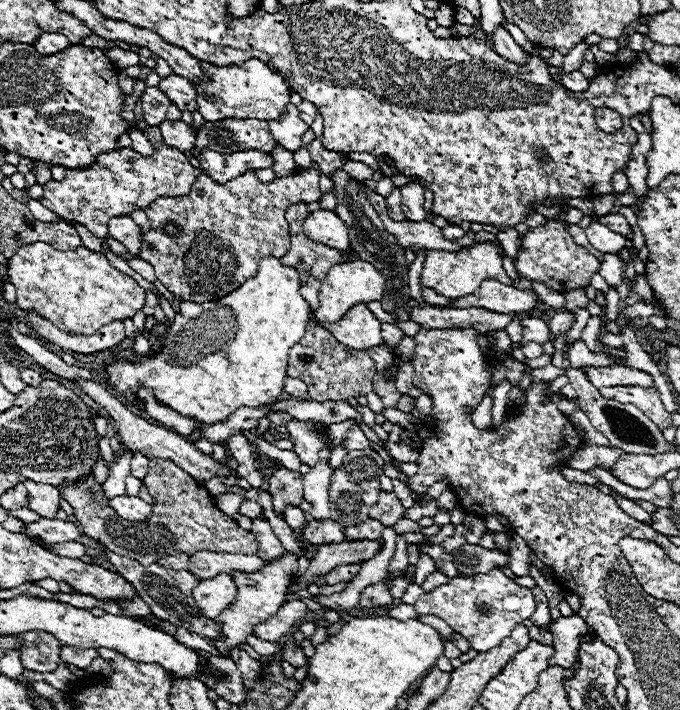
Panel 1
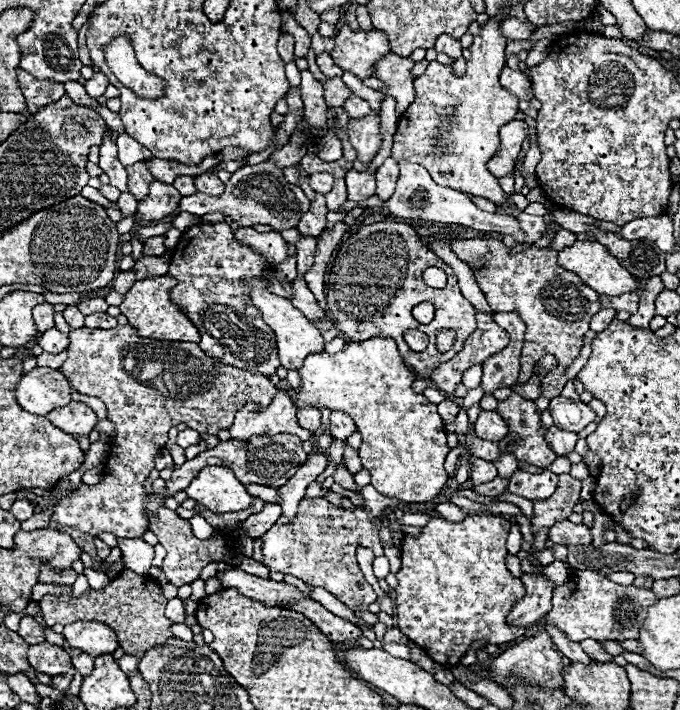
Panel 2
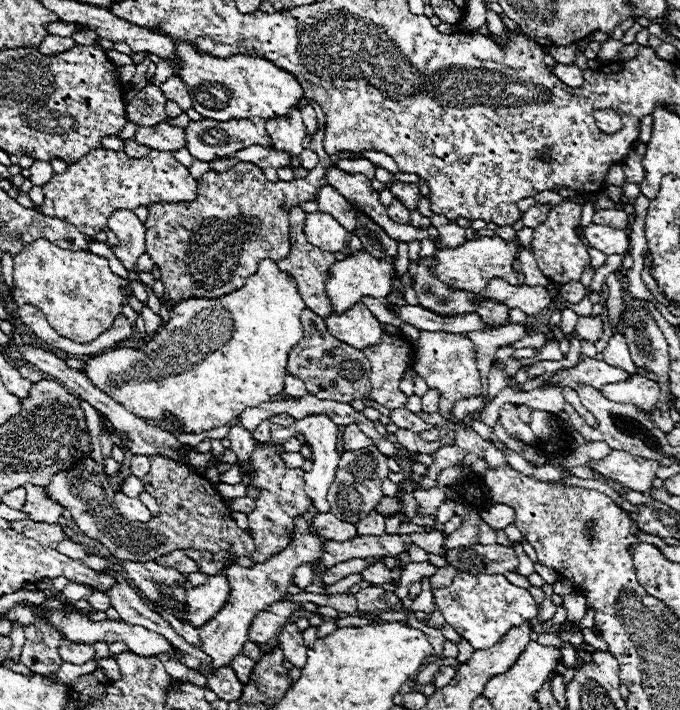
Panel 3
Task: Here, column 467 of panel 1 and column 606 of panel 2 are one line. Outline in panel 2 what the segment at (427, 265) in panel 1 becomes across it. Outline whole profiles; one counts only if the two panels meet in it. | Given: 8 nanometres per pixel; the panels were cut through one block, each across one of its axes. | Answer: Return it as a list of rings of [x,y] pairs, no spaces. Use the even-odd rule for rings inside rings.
[[[576,240],[572,246],[568,246],[562,252],[558,252],[558,262],[566,270],[572,270],[574,274],[578,274],[580,280],[586,282],[598,294],[618,296],[618,294],[626,294],[626,292],[636,292],[638,290],[636,278],[618,262],[618,258],[612,258],[608,248],[604,244],[600,244],[600,242],[590,242],[590,240],[580,242],[580,240]]]

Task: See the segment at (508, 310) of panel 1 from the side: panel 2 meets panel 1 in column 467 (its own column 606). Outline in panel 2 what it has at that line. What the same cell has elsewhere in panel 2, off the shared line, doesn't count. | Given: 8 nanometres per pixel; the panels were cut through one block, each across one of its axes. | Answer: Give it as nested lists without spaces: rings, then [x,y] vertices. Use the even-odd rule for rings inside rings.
[[[628,292],[628,294],[620,294],[620,296],[602,296],[600,298],[602,306],[604,308],[614,308],[614,310],[626,310],[630,314],[634,314],[638,310],[638,302],[640,302],[640,296],[634,294],[634,292]]]

